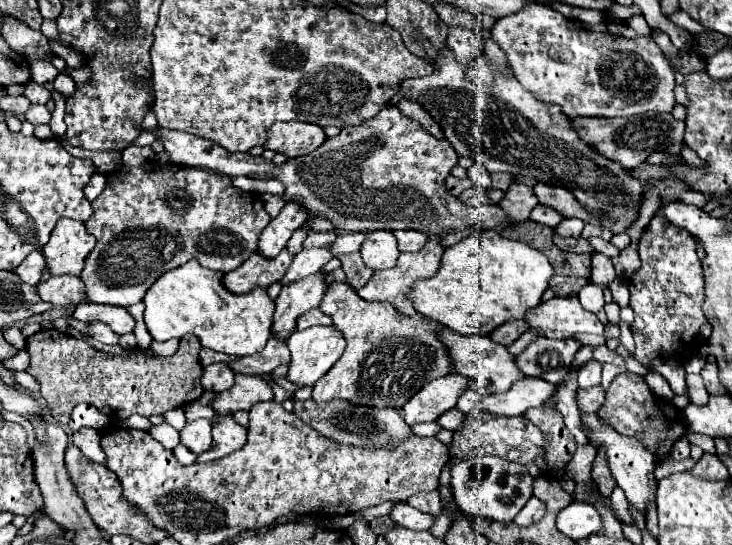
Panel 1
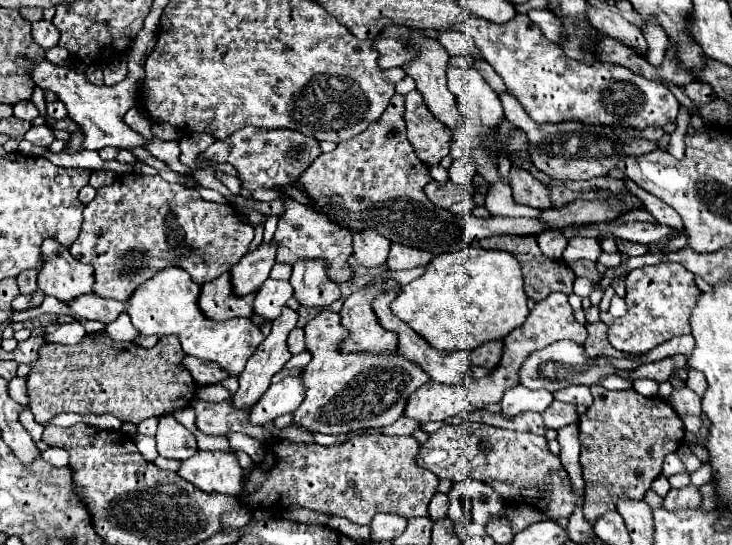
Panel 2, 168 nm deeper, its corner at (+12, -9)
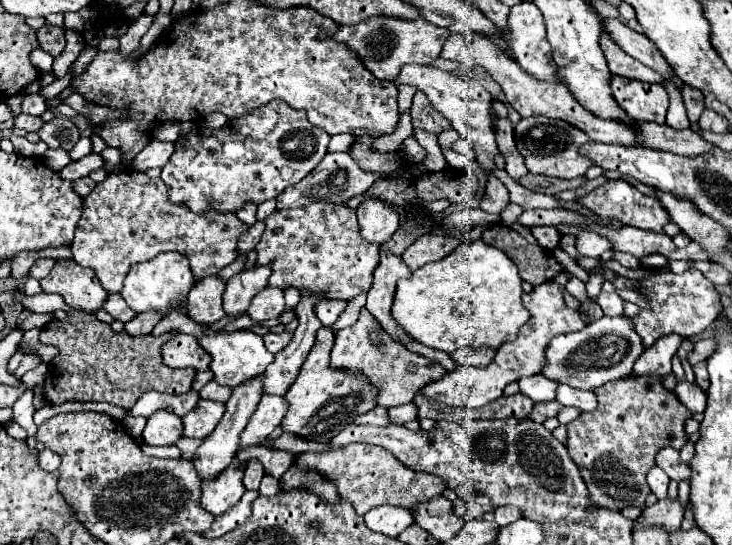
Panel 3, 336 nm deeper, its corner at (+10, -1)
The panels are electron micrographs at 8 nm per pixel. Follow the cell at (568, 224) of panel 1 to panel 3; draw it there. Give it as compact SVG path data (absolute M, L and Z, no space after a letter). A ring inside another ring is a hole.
M542 225L542 227L532 227L530 229L534 239L538 241L538 245L546 251L552 251L554 247L558 247L558 241L560 241L560 233L556 227L548 227L548 225Z

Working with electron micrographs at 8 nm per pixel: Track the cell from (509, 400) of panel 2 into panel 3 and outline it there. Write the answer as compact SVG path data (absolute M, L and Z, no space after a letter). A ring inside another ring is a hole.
M532 375L532 377L524 377L518 381L520 383L520 391L524 395L528 395L532 401L551 401L556 398L556 389L558 383L550 381L544 375Z

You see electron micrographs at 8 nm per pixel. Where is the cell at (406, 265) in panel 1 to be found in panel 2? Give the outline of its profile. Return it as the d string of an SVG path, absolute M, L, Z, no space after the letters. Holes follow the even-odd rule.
M378 279L374 285L366 285L356 289L346 301L344 307L340 311L342 315L342 325L350 331L350 337L342 343L344 351L370 351L370 353L378 353L378 351L396 351L396 335L392 335L392 331L384 331L380 327L380 321L376 319L376 313L372 311L372 299L376 295L382 295L384 291L394 291L400 293L402 285L394 279Z

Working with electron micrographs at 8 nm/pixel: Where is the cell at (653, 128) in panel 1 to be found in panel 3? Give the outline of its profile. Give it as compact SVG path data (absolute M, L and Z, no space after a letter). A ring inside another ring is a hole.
M526 117L520 119L514 127L514 141L516 149L526 161L526 169L534 175L548 175L558 179L574 179L576 175L582 177L588 167L592 165L590 159L578 153L578 147L588 143L588 135L584 135L580 129L572 127L566 121L550 119L550 117Z

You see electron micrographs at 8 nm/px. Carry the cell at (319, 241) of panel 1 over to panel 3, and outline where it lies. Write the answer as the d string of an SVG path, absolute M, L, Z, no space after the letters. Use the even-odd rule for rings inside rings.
M304 295L300 305L296 307L298 329L294 331L292 341L280 353L276 353L274 363L266 367L264 381L262 381L264 395L284 395L286 389L294 383L306 355L314 345L316 331L322 327L322 323L314 315L314 305L320 299L322 297L318 295Z

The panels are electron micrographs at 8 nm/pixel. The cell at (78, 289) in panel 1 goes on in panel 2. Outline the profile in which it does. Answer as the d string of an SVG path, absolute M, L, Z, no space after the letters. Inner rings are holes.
M80 295L80 299L72 299L72 303L66 303L66 307L78 317L100 323L110 323L124 311L122 303L102 299L98 295Z

